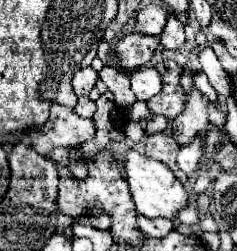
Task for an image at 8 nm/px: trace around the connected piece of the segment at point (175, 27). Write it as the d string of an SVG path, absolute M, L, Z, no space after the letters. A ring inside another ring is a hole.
M168 17L168 23L160 35L160 43L164 45L164 49L178 49L184 45L184 25L180 25L176 17Z

